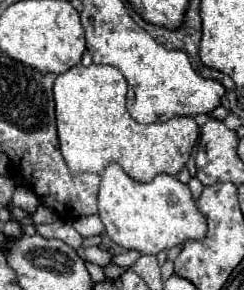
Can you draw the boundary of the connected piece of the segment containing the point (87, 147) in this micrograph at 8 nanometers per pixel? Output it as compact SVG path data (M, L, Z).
M95 63L89 67L75 65L73 69L61 73L55 79L53 93L55 93L59 149L73 175L77 175L77 173L101 175L103 169L111 161L117 161L129 177L133 177L135 181L141 181L141 183L149 183L161 173L177 175L185 167L185 163L199 139L199 125L195 123L193 117L173 117L165 123L151 123L151 125L137 123L127 111L127 81L121 75L121 71L111 65L95 65Z

